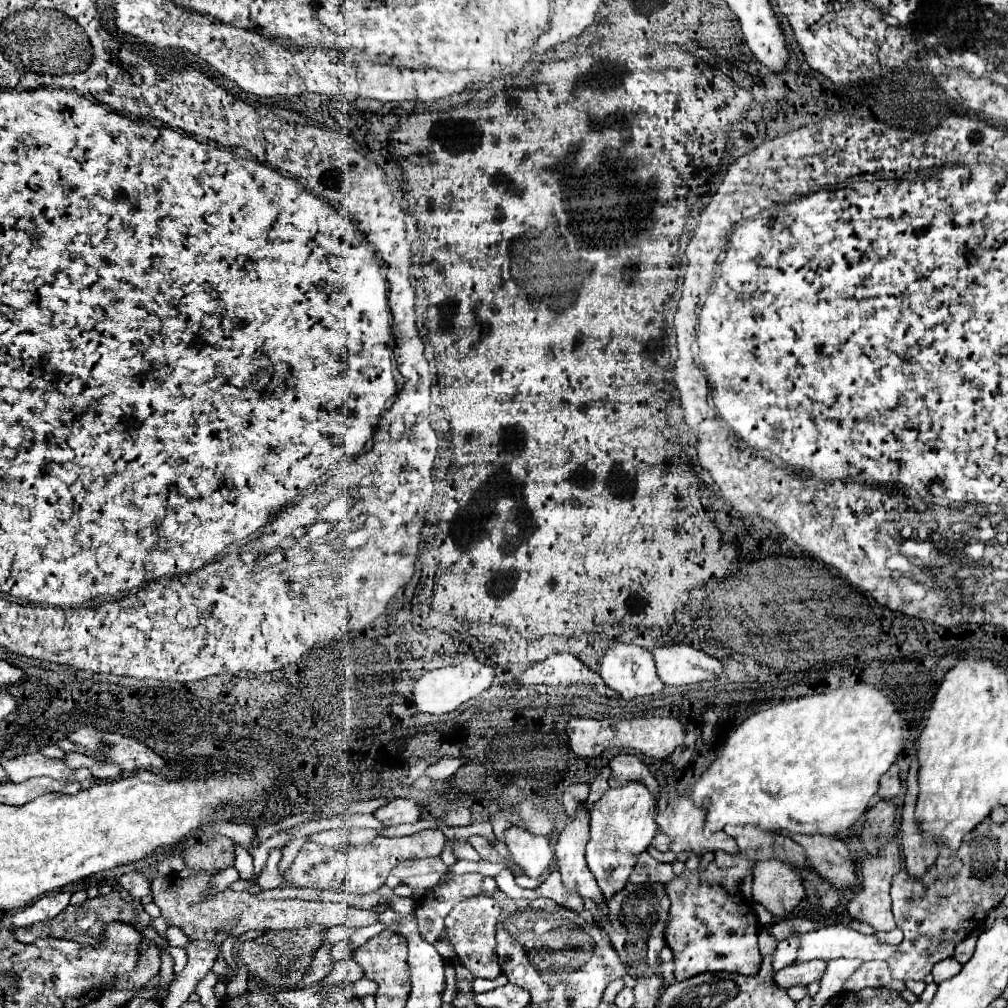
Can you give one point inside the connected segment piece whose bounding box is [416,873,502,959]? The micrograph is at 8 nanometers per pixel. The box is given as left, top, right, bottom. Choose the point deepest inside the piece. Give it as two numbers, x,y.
436,904

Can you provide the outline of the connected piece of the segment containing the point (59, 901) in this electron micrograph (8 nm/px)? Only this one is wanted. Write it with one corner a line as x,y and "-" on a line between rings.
58,891
58,893
44,895
40,899
36,899
32,905
26,905
24,909
20,909
12,917
12,925
14,927
26,927
26,925
34,925
40,921
54,919
68,903
70,903
70,893

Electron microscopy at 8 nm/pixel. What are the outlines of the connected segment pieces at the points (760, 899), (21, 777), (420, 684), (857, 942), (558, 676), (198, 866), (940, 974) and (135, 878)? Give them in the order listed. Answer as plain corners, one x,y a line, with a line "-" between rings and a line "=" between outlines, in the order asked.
766,859
758,861
752,873
754,901
764,905
776,921
790,917
804,897
800,871
780,859
=
40,753
6,759
2,761
2,767
12,783
22,783
26,779
42,775
48,775
52,779
74,779
80,783
92,777
88,769
68,769
60,759
48,759
=
464,661
458,665
450,665
450,667
440,667
440,669
432,669
422,673
420,679
414,681
414,699
418,703
418,709
422,713
432,713
432,715
444,715
450,713
454,709
458,709
464,701
476,697
478,693
482,693
484,689
488,689
492,685
494,679
494,669
480,663
480,661
=
842,925
820,927
802,935
798,961
808,959
836,959
836,957
860,957
862,961
882,959
888,961
896,953
898,945
880,943
874,935
862,935
=
550,653
546,659
536,661
528,665
520,677
516,677
520,685
570,685
570,683
582,683
582,685
596,685
596,691
606,697
618,697
616,691
608,689
598,673
590,671
580,659
576,659
570,653
=
212,837
210,841
196,841
194,845
190,845
186,849
186,867
194,869
194,871
220,871
220,869
226,869
226,867
232,867
234,865
234,841
228,839
228,837
=
948,958
938,962
932,969
933,981
938,985
942,981
951,979
961,971
962,966
954,958
=
132,871
132,873
126,873
122,877
118,877
118,883
134,897
134,899
140,899
144,895
150,893
150,881
138,873
138,871

